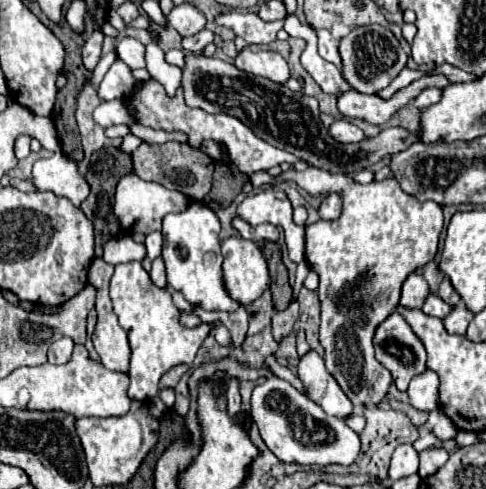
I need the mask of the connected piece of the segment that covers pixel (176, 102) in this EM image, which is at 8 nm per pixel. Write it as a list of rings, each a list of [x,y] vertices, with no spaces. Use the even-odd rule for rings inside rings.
[[[147,79],[147,81],[141,81],[139,87],[135,87],[135,91],[129,97],[125,97],[125,103],[131,109],[137,123],[151,127],[151,129],[185,133],[189,147],[199,149],[201,143],[207,139],[221,141],[227,147],[227,151],[231,153],[231,161],[235,163],[235,167],[245,175],[251,175],[251,173],[261,171],[261,169],[271,169],[271,167],[277,167],[281,163],[295,165],[299,161],[299,157],[291,155],[289,151],[277,149],[277,147],[269,145],[267,141],[259,139],[245,123],[241,123],[233,115],[223,115],[223,113],[211,115],[211,113],[205,113],[203,109],[187,107],[185,99],[183,99],[183,87],[179,87],[179,91],[171,97],[163,91],[161,83],[157,83],[155,79]]]

